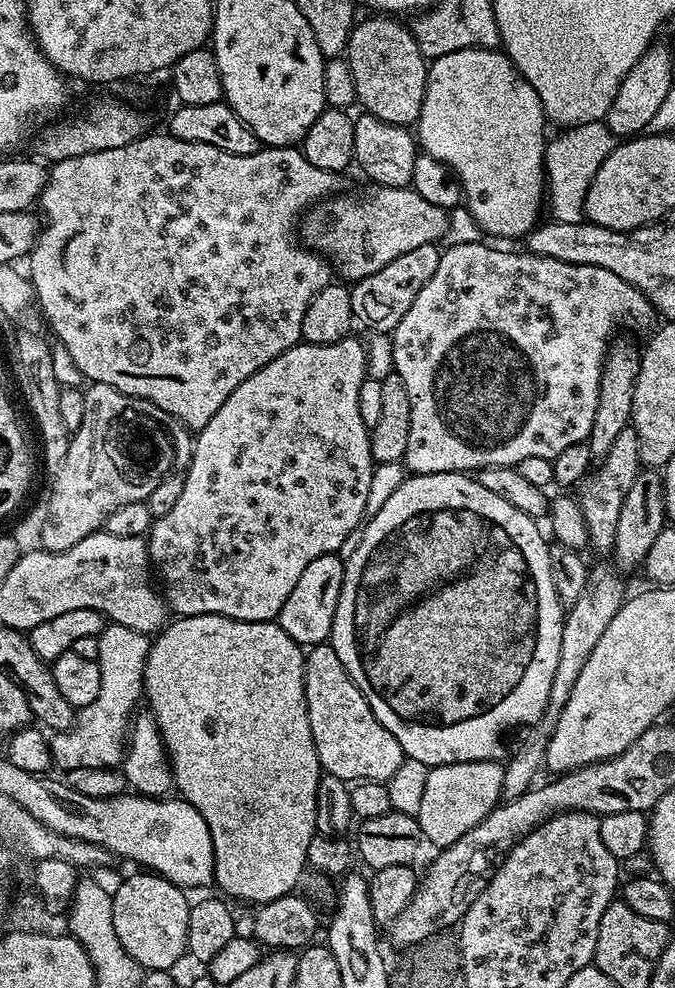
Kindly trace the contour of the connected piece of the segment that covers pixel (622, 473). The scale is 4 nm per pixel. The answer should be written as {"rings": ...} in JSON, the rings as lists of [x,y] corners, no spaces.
{"rings":[[[629,426],[618,434],[609,452],[595,465],[594,470],[589,471],[578,488],[578,506],[582,510],[582,518],[588,531],[588,542],[593,549],[596,547],[604,554],[611,553],[614,534],[618,530],[618,517],[622,515],[622,502],[626,502],[630,485],[640,471],[642,465],[638,454],[636,431]]]}

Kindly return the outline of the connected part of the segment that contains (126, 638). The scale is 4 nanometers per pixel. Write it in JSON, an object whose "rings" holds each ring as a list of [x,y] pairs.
{"rings":[[[111,623],[100,633],[96,660],[101,679],[98,695],[89,706],[77,711],[76,720],[68,730],[51,735],[49,748],[57,769],[60,767],[65,772],[80,768],[110,768],[123,761],[132,710],[142,696],[150,644],[151,639],[145,633],[121,624]]]}

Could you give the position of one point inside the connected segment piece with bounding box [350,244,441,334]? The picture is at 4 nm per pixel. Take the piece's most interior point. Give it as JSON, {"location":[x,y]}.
{"location":[379,301]}

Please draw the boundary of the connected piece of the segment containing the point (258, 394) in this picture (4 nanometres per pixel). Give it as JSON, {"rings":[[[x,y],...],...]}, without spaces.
{"rings":[[[353,338],[335,340],[333,344],[309,344],[301,342],[288,348],[280,356],[262,366],[250,378],[218,406],[218,414],[206,422],[204,428],[195,433],[192,444],[192,458],[186,465],[185,485],[178,502],[164,516],[155,517],[146,536],[146,547],[151,567],[160,575],[164,583],[162,595],[167,607],[176,611],[177,617],[185,616],[229,616],[232,620],[244,620],[247,624],[262,624],[277,619],[286,602],[290,598],[290,590],[302,578],[302,570],[323,556],[339,553],[340,547],[348,540],[352,531],[361,527],[370,505],[370,478],[374,474],[374,461],[370,450],[370,436],[364,432],[346,432],[344,426],[354,420],[358,408],[358,390],[362,390],[362,382],[366,379],[364,367],[368,360],[364,357],[364,348]]]}

